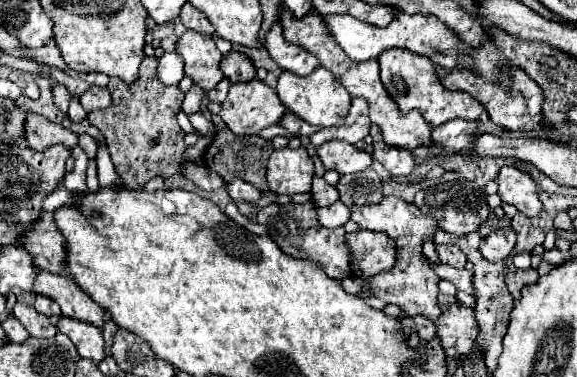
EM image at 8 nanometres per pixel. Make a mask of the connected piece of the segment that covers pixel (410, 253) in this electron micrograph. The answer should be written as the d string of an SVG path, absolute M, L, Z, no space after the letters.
M393 195L383 197L381 203L375 205L365 205L365 207L353 207L351 209L351 219L361 227L361 229L371 229L371 231L385 231L391 239L395 239L397 249L397 261L395 267L387 273L379 273L375 279L369 279L369 293L371 297L377 297L385 303L401 307L407 315L425 315L427 319L435 321L441 313L437 305L437 275L431 271L429 263L425 261L421 253L421 245L425 237L431 237L433 231L437 229L437 221L431 215L421 213L413 203L401 201Z

